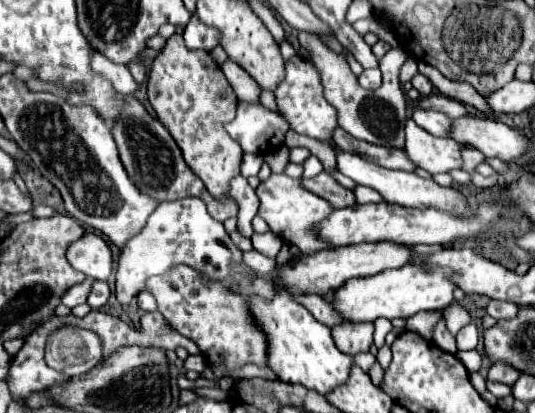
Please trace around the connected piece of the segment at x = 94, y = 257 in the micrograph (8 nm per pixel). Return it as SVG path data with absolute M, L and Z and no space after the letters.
M86 232L80 240L70 244L66 256L78 272L84 272L90 278L106 282L112 274L112 250L94 232Z

